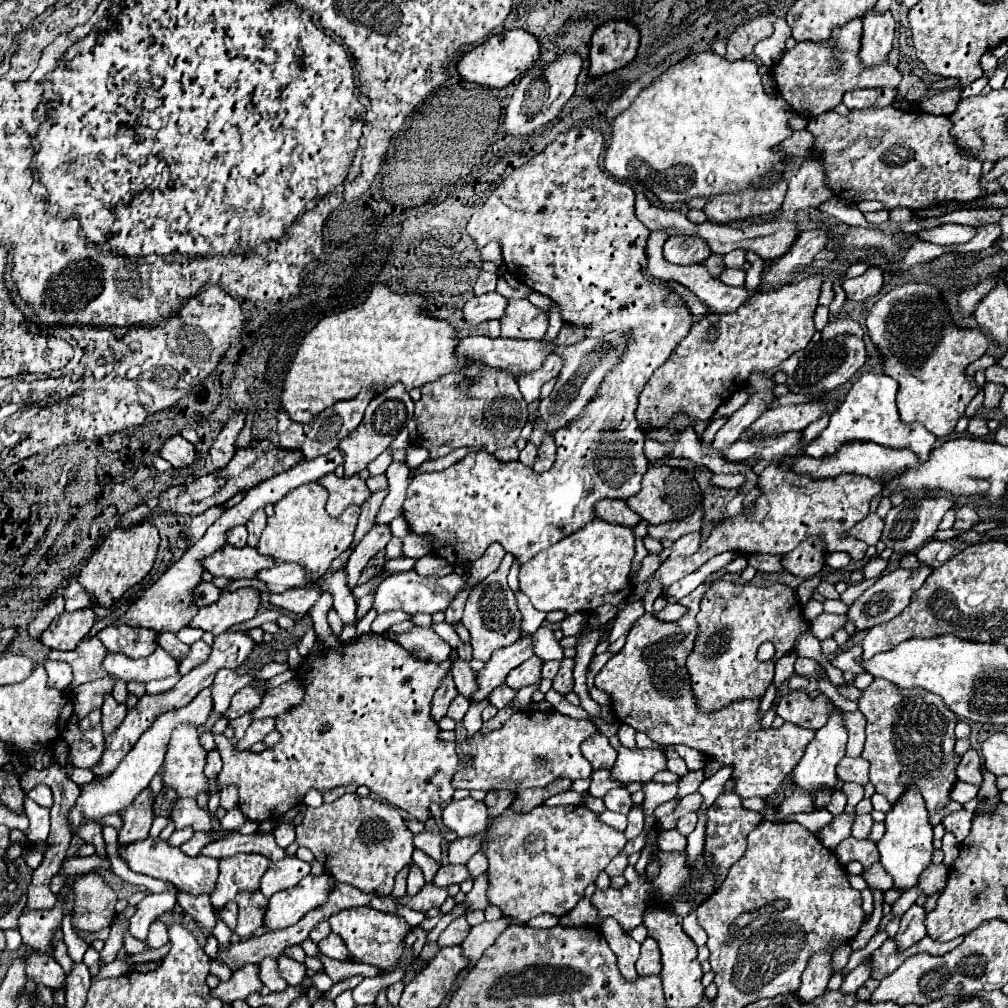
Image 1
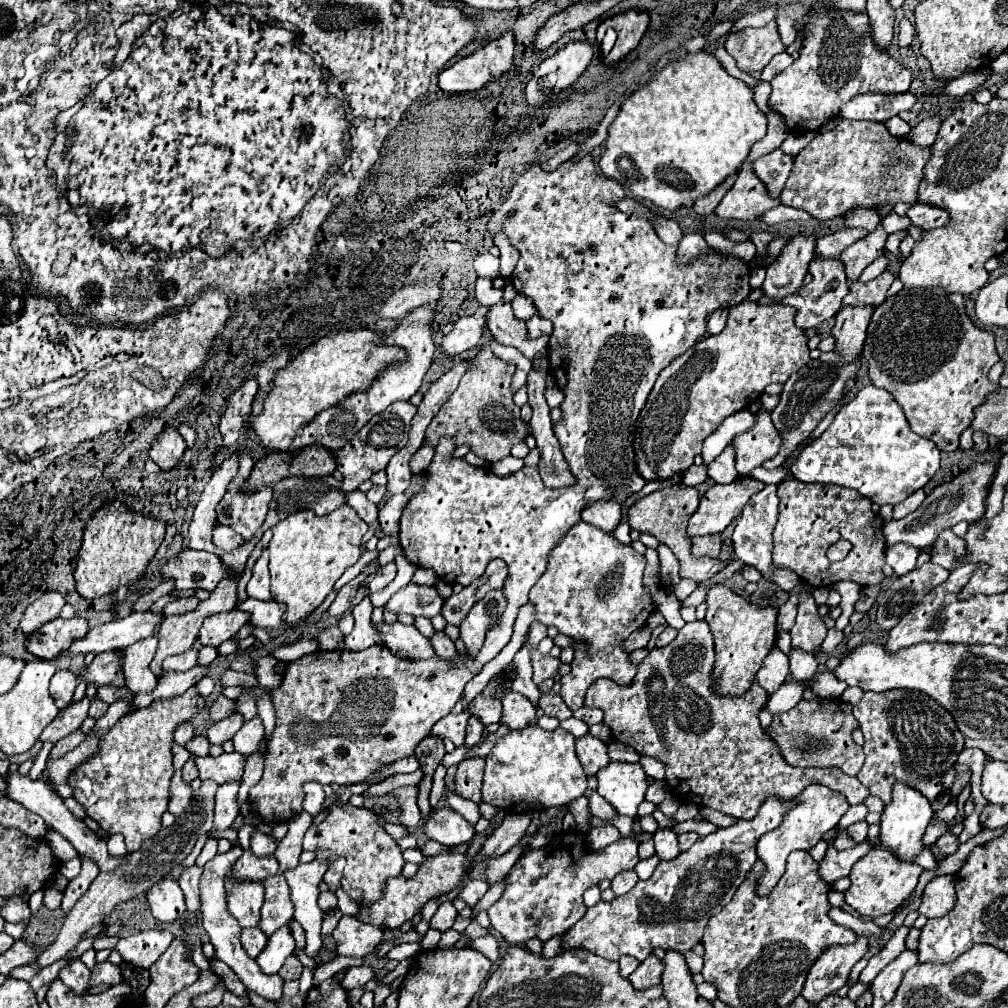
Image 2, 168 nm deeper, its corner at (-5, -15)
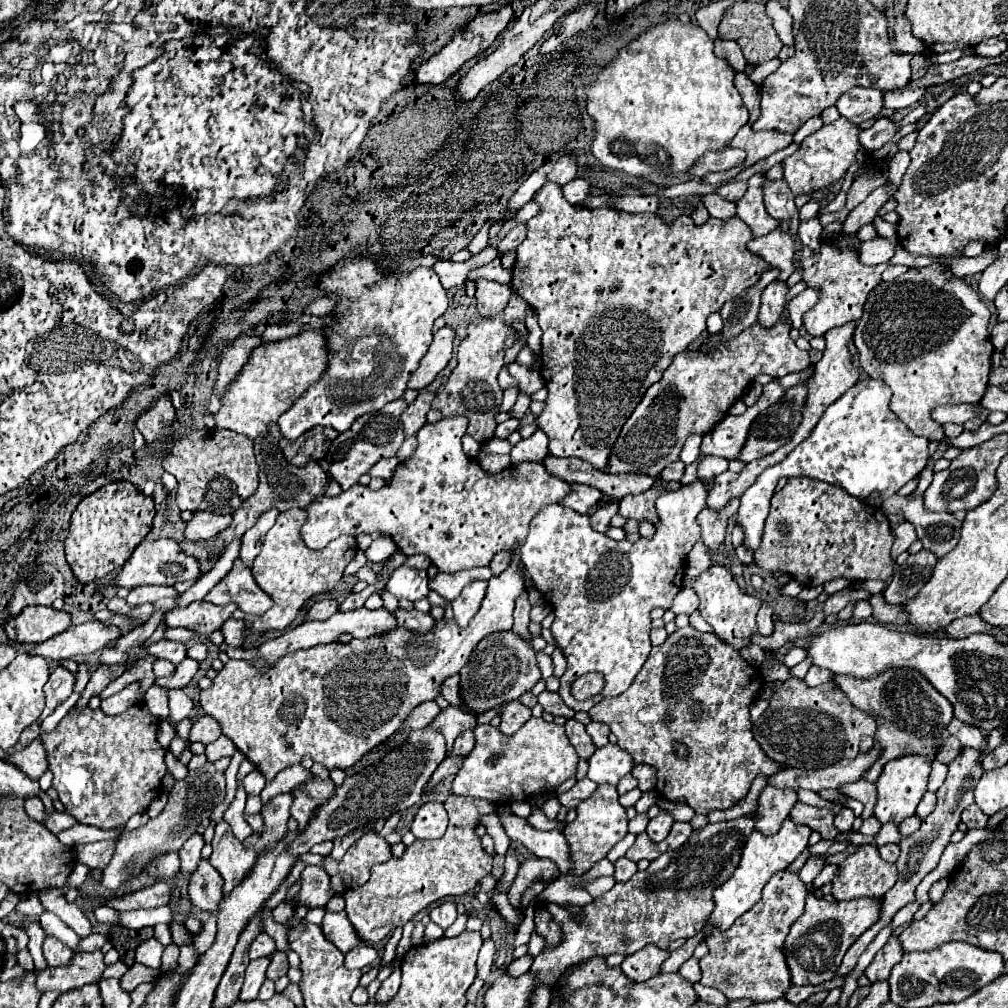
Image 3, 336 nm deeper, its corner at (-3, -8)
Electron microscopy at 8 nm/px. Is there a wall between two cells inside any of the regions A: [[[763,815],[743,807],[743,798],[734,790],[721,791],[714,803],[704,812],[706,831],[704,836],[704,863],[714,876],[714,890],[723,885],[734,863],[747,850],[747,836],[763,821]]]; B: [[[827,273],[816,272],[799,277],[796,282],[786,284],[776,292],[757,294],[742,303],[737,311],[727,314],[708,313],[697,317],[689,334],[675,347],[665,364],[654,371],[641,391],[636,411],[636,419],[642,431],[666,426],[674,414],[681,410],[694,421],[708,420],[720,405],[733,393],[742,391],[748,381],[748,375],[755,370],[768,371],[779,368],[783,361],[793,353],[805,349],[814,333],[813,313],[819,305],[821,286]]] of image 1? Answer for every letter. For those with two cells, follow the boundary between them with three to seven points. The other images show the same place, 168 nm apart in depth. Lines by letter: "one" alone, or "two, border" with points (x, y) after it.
A: one
B: one

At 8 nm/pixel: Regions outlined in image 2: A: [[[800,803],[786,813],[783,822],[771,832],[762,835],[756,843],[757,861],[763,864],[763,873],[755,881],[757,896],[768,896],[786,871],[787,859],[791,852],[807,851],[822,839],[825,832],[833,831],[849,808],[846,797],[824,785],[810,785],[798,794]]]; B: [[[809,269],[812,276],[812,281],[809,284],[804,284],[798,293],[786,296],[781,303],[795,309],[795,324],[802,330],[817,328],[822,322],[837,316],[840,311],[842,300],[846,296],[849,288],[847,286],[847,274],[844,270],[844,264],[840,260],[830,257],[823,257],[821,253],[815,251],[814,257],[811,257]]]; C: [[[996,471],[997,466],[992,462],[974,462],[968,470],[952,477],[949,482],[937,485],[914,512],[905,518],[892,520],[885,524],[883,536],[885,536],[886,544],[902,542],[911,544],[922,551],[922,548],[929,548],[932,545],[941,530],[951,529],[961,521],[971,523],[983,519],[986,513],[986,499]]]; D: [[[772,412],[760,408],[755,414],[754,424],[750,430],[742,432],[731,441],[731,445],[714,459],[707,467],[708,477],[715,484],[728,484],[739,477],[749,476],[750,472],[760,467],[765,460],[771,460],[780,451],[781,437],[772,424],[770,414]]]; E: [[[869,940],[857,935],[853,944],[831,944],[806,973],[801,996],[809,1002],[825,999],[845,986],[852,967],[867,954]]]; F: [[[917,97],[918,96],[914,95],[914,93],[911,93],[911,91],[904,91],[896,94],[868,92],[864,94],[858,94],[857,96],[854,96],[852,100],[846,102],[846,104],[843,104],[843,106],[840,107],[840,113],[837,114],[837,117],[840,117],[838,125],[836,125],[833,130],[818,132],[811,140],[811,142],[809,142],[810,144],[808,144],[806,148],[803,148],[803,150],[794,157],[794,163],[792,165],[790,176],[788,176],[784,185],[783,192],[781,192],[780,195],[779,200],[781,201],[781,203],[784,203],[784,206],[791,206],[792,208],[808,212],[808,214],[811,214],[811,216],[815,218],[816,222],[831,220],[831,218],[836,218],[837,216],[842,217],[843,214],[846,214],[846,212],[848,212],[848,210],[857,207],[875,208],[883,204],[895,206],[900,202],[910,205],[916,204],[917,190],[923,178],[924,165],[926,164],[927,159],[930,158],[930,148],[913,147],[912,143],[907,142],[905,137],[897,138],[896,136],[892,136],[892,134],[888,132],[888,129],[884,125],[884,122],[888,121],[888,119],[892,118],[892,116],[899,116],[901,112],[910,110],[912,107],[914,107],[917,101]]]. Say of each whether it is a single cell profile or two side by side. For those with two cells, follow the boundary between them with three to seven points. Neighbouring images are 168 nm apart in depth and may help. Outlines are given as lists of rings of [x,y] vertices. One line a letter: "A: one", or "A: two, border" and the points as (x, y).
A: one
B: one
C: one
D: two, border (730, 446), (734, 450), (734, 466), (739, 476)
E: one
F: two, border (840, 119), (872, 120), (883, 123)

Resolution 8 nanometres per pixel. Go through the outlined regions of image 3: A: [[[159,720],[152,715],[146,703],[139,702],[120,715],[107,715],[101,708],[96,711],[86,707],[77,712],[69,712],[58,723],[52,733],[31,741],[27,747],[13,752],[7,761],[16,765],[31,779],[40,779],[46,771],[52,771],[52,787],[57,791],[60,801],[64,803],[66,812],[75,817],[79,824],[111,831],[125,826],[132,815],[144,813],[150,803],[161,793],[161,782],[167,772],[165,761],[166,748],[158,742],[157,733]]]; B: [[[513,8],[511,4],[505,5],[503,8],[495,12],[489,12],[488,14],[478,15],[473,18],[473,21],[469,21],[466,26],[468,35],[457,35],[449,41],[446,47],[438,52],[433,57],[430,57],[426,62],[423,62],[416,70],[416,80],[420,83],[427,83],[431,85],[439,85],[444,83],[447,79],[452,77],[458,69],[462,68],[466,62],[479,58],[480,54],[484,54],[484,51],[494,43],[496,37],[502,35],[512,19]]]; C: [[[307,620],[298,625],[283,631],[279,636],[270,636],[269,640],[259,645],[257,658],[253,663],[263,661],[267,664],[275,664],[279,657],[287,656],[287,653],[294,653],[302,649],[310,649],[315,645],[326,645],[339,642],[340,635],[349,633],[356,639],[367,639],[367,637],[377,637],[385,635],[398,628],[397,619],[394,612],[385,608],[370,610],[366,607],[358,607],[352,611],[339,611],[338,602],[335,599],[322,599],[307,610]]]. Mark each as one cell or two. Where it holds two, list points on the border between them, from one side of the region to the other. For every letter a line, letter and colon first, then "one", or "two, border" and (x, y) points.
A: two, border (40, 737), (47, 755), (49, 769)
B: one
C: two, border (338, 610), (322, 620), (307, 620)

